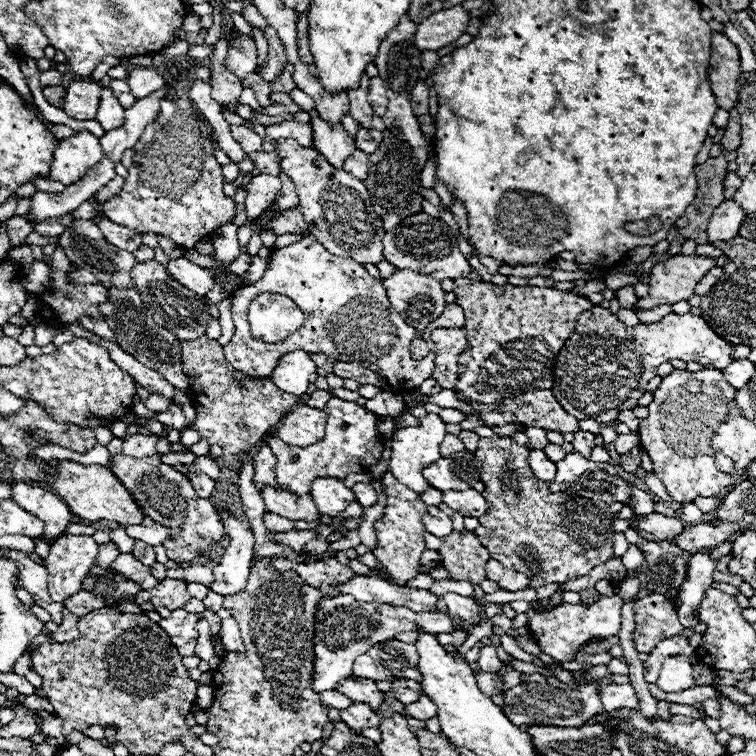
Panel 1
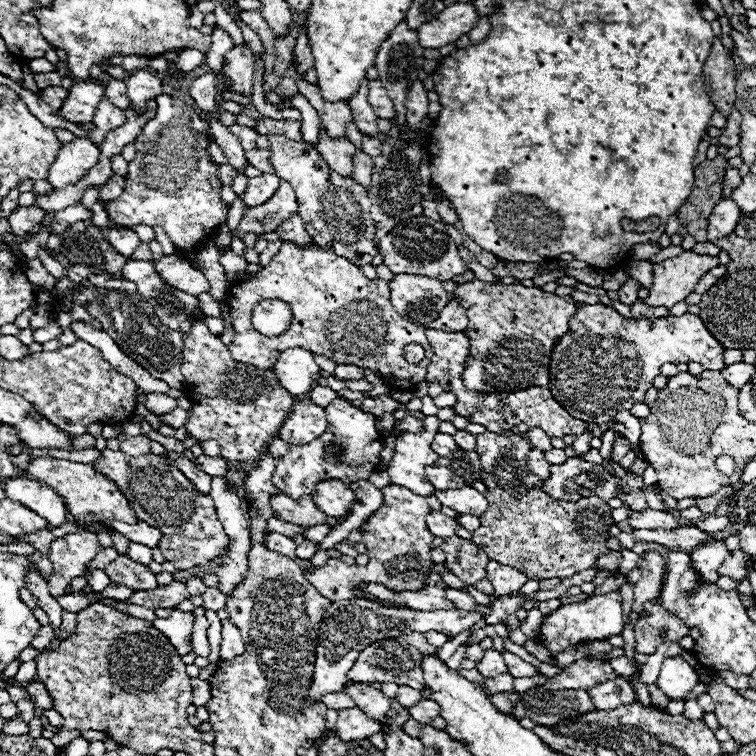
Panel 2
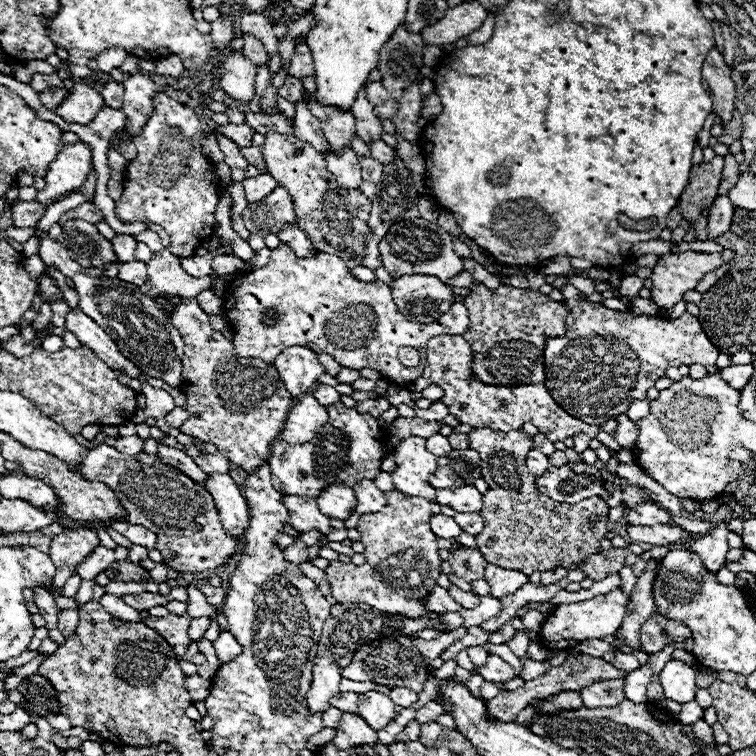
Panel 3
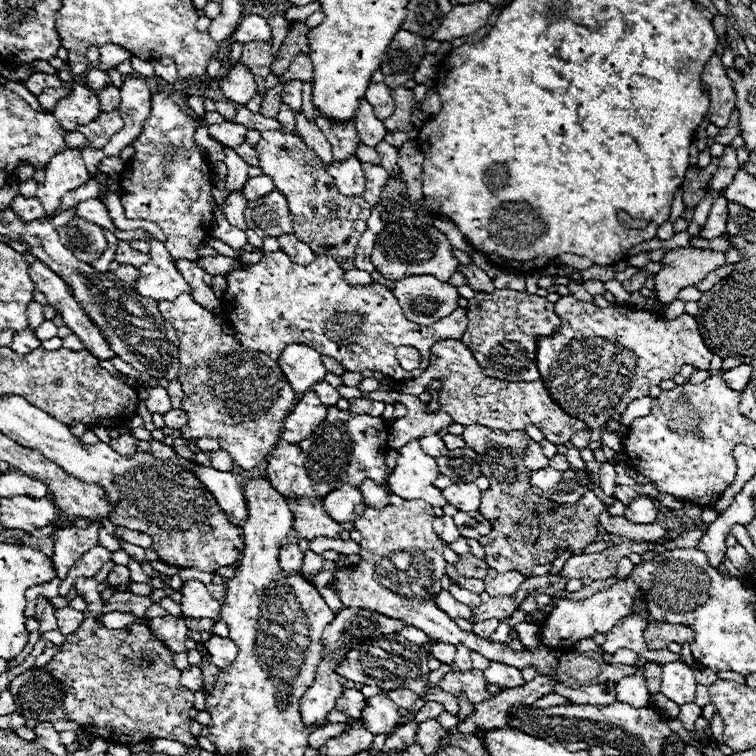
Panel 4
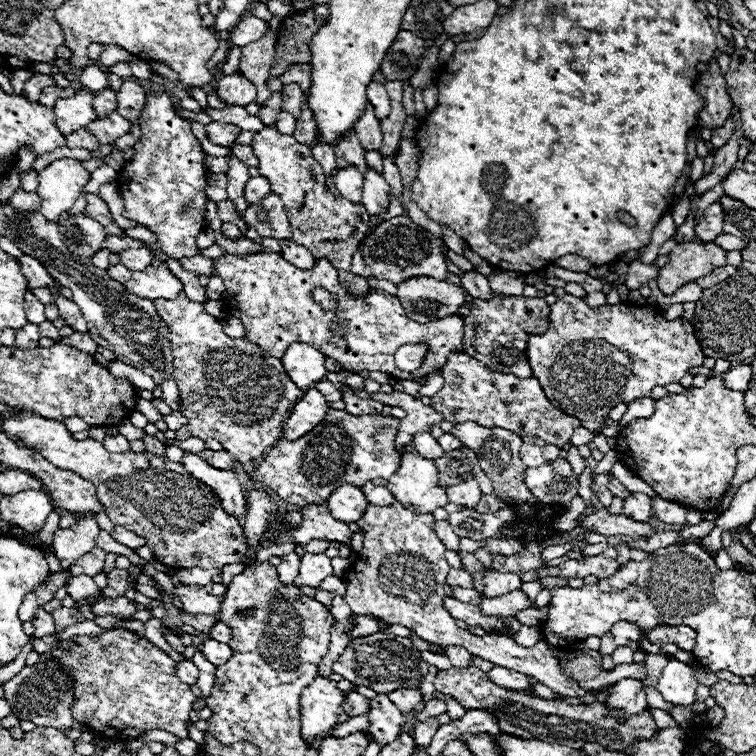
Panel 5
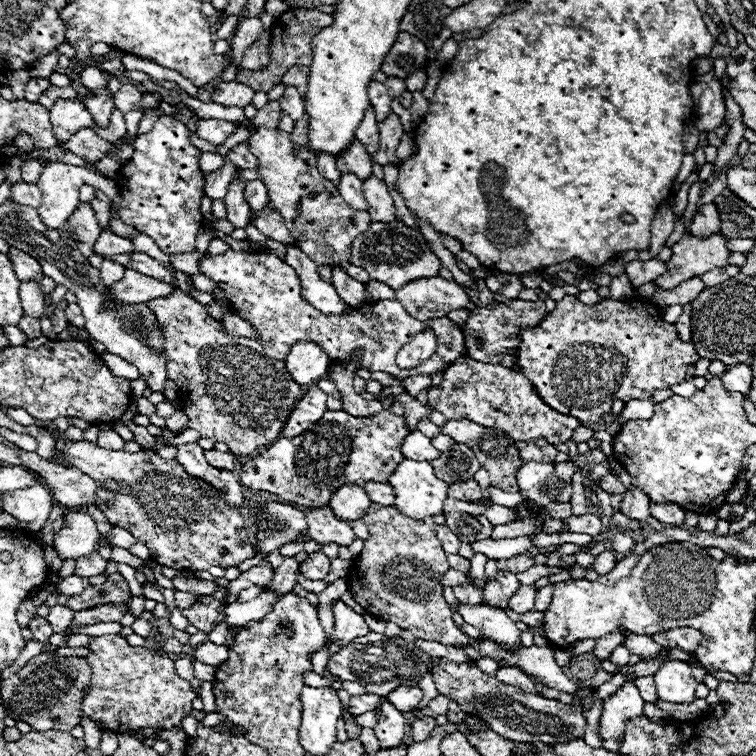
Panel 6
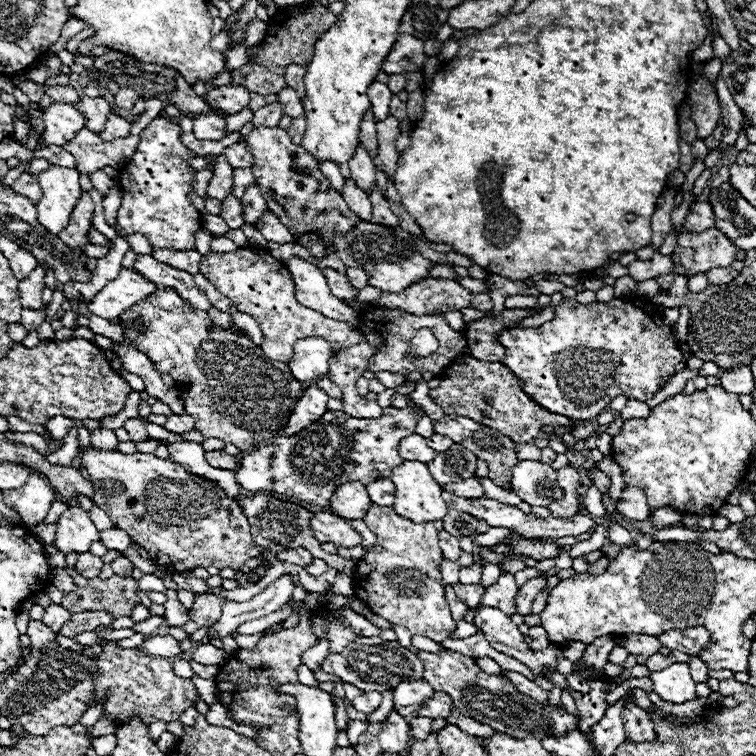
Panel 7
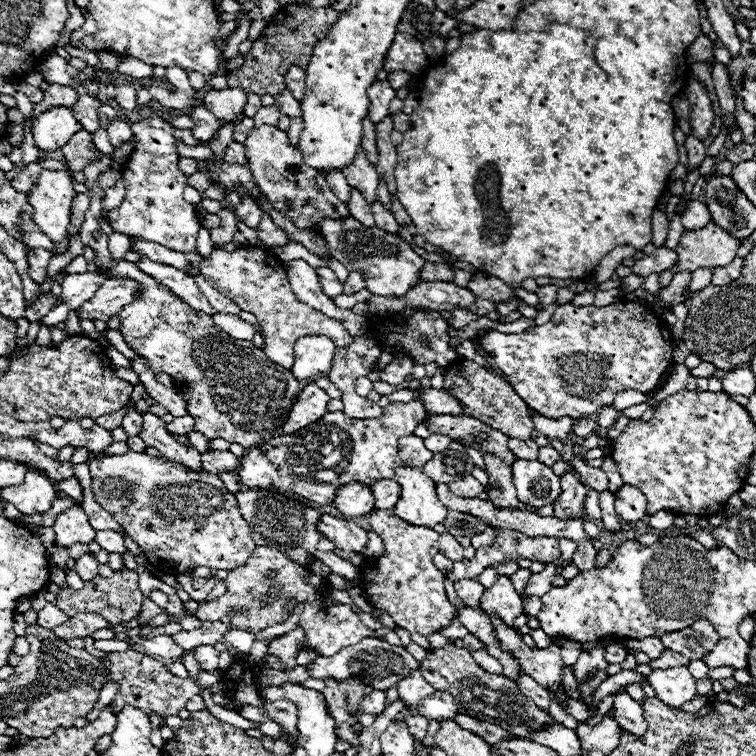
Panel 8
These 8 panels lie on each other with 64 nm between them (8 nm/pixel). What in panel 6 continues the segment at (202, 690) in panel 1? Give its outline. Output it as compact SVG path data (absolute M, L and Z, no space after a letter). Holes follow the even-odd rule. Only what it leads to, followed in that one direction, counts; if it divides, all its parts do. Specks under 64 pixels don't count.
M180 658L180 660L176 660L176 672L178 672L178 676L182 676L184 680L192 680L194 678L194 666L192 666L192 662L190 662L190 658Z

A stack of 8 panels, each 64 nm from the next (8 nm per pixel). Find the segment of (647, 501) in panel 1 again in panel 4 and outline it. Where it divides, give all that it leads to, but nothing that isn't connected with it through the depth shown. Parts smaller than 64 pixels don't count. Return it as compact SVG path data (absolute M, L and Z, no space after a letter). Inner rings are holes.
M616 486L616 488L614 488L614 494L616 494L616 498L618 498L620 502L624 502L626 506L628 506L634 498L640 496L640 494L638 494L636 490L632 490L630 486Z

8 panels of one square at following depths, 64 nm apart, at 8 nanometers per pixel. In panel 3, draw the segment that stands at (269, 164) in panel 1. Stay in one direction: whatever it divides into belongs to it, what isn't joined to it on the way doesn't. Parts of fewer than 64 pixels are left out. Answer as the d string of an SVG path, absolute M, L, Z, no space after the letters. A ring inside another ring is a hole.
M250 146L250 148L242 148L242 156L246 156L248 164L250 166L256 166L260 170L266 168L266 162L264 162L264 156L262 156L262 150L258 146Z

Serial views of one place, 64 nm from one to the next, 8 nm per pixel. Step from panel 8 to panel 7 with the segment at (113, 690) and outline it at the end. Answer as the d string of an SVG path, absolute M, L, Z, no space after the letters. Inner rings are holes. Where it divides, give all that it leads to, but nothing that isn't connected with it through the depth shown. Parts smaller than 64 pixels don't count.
M97 704L86 710L79 722L86 728L90 728L101 718L102 715L102 705Z

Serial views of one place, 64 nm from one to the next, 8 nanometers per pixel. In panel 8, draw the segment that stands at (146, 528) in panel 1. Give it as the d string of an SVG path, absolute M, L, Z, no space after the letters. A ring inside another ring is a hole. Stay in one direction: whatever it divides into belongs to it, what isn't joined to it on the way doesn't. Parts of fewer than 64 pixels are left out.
M100 530L96 536L96 542L106 550L106 552L118 552L124 554L126 546L124 546L124 536L120 532L114 530Z

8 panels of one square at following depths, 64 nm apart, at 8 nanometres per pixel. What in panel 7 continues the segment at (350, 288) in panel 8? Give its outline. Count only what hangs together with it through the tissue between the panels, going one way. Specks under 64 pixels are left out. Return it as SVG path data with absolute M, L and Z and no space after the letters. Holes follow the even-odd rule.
M348 268L346 270L346 276L352 280L352 284L354 286L358 286L358 288L364 288L366 284L368 284L368 276L366 276L366 272L364 270L358 270L358 268Z

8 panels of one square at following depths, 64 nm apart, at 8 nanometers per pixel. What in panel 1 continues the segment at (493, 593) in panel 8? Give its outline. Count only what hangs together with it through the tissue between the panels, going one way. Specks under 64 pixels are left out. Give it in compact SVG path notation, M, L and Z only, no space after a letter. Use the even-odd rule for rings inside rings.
M490 558L486 562L486 572L488 572L488 580L494 580L500 584L502 590L508 590L508 592L516 592L516 590L524 590L530 580L526 576L522 576L520 572L514 572L502 564L498 564L498 560Z

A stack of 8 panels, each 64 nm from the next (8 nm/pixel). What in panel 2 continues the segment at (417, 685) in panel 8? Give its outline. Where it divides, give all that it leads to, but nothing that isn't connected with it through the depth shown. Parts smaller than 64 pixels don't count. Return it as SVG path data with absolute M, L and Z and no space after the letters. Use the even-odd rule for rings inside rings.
M400 686L400 688L398 688L398 694L394 696L394 700L396 700L400 706L404 706L404 708L408 708L410 704L416 704L420 698L422 698L422 694L420 694L418 690L410 688L410 686Z

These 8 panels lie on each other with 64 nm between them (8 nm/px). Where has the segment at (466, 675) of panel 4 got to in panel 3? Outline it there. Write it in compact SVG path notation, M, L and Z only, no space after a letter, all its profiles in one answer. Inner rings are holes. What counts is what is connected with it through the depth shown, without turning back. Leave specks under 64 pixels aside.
M474 672L474 674L472 674L468 680L460 680L460 678L456 678L456 676L454 676L454 680L458 680L458 682L466 684L474 696L480 696L480 684L482 684L484 680L482 680L482 676L480 676L478 672Z

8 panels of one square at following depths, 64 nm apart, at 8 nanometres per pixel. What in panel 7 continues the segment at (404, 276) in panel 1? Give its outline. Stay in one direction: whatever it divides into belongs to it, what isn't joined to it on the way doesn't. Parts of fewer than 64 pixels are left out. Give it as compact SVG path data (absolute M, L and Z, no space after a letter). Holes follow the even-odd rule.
M424 278L410 284L400 294L386 294L376 300L376 306L396 306L414 316L434 316L450 310L468 308L472 294L462 288L456 280L444 278Z

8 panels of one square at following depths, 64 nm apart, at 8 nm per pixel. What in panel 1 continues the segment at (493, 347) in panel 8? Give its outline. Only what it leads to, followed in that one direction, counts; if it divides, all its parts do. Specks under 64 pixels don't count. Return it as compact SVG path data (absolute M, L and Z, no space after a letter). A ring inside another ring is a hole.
M594 306L582 312L578 328L554 364L554 398L580 420L596 420L610 424L618 420L622 410L632 410L644 394L644 386L656 376L660 364L670 358L698 362L704 368L726 368L732 360L734 344L720 338L704 318L694 314L668 314L656 324L638 324L634 328L622 324L608 308Z

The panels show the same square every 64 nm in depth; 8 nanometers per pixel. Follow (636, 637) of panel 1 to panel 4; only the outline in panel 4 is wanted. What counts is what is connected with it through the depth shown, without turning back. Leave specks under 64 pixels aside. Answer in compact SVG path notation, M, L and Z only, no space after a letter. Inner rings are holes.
M652 622L644 628L644 642L650 650L662 650L670 642L692 642L694 632L682 624L668 624L668 622Z

